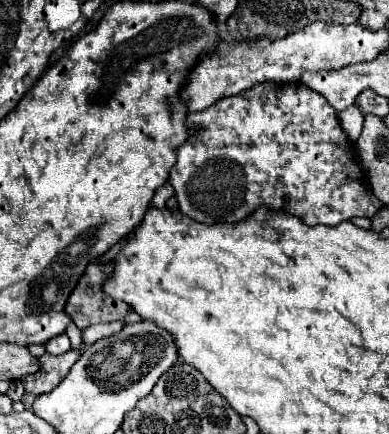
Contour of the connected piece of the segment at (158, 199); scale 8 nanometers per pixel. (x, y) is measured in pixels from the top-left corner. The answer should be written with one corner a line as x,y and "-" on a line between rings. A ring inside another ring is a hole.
165,183
163,187
159,187
159,189
155,191
151,205
153,205
153,207
165,207
165,203
167,203
167,199
169,199
171,195
173,195
173,187
171,187
169,183

